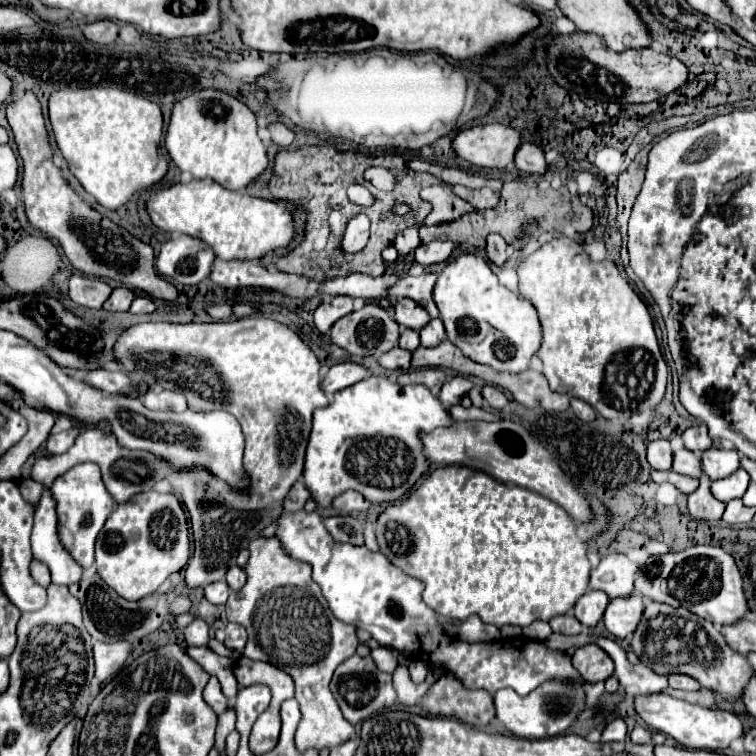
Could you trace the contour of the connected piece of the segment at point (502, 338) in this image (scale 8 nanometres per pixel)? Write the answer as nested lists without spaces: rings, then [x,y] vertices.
[[[461,255],[451,261],[435,283],[433,299],[445,323],[447,339],[475,363],[489,365],[495,371],[523,373],[543,343],[537,309],[531,301],[501,285],[483,257]]]

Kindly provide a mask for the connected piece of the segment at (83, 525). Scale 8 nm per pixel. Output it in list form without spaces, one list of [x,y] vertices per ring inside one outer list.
[[[81,463],[71,467],[67,473],[59,475],[53,481],[51,493],[57,501],[57,517],[59,517],[59,539],[63,547],[71,553],[71,557],[81,567],[91,567],[95,563],[95,539],[103,529],[107,517],[115,509],[115,499],[105,489],[101,471],[95,463]]]

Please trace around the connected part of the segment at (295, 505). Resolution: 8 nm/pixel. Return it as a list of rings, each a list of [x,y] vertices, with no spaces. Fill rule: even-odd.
[[[297,481],[297,483],[291,487],[291,491],[287,493],[287,497],[285,497],[285,509],[287,509],[287,511],[301,511],[303,505],[305,505],[305,501],[307,501],[309,497],[311,497],[311,493],[309,493],[309,489],[305,487],[305,483]]]

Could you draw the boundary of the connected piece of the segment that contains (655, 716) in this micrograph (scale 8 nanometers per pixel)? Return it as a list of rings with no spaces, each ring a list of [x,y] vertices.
[[[653,693],[653,695],[635,695],[635,711],[637,715],[653,729],[661,731],[665,735],[671,735],[679,745],[687,749],[709,749],[709,751],[721,751],[729,747],[729,743],[743,735],[743,725],[739,717],[725,709],[707,709],[699,705],[691,705],[685,701],[679,701],[671,695]]]

